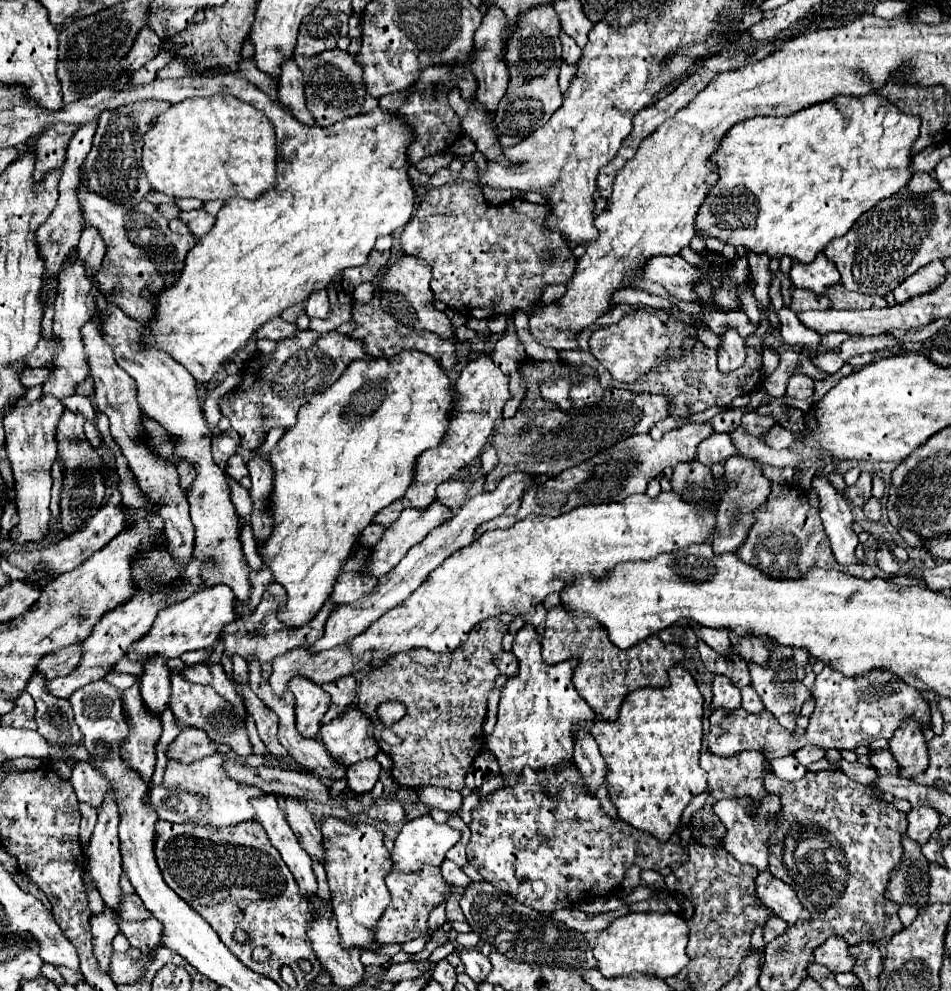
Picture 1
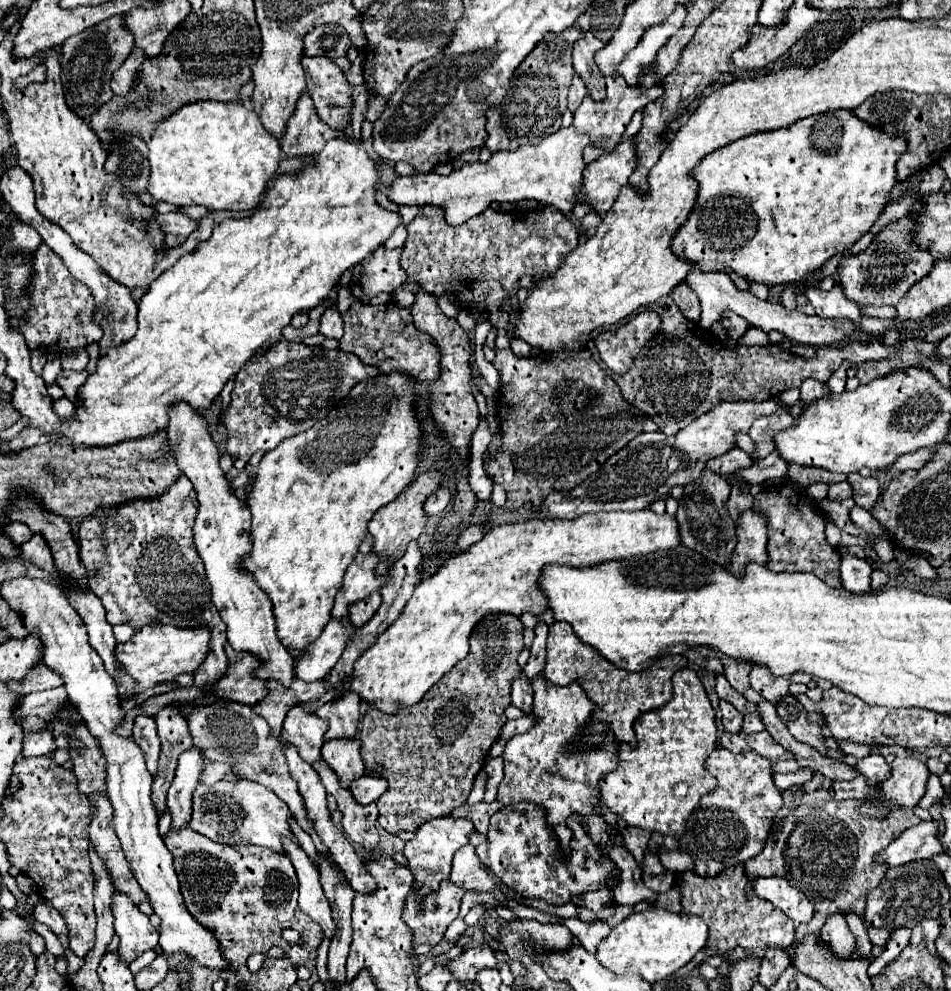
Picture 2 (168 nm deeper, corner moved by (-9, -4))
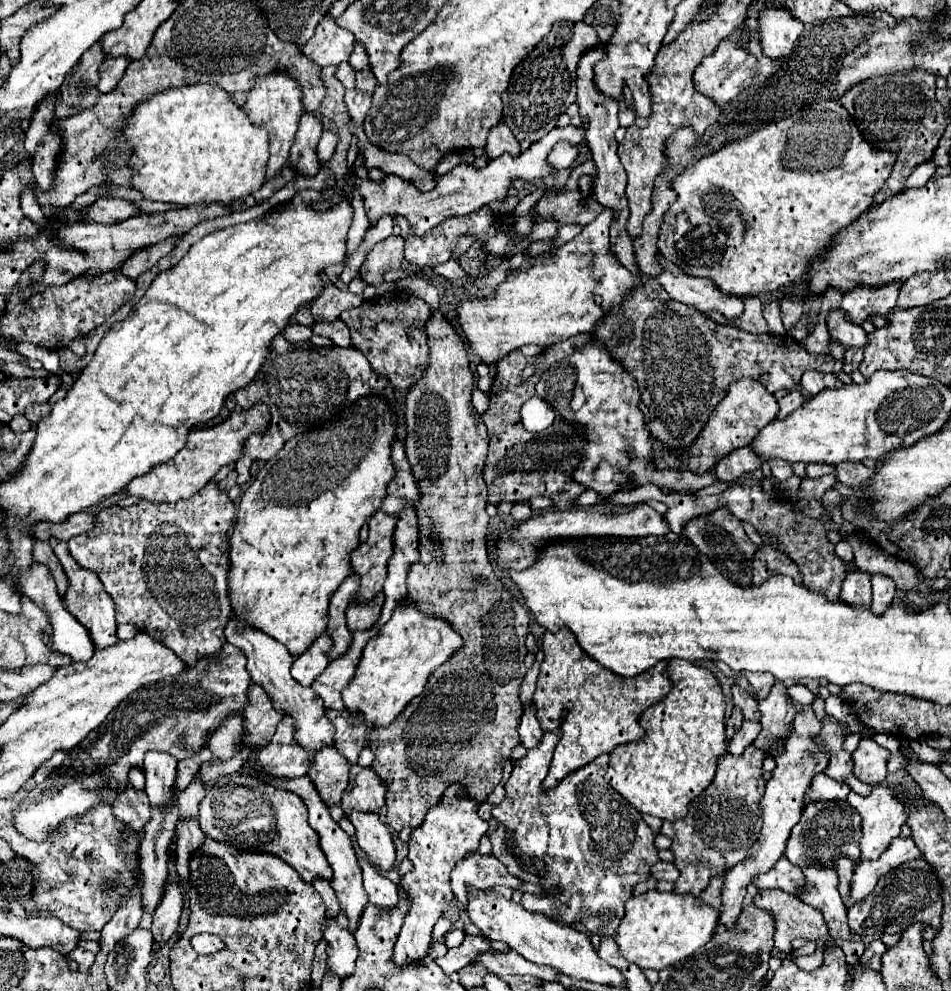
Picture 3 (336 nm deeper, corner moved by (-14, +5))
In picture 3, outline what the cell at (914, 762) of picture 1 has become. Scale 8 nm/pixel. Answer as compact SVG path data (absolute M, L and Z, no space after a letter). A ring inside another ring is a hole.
M877 785L877 787L873 787L873 791L871 791L871 795L867 795L867 797L863 797L863 795L857 795L857 793L849 793L849 797L847 797L847 803L861 815L861 839L859 839L859 849L861 849L861 855L859 855L859 861L857 861L857 865L861 863L861 861L871 861L871 859L879 859L879 855L891 845L891 841L895 839L895 837L899 837L899 831L901 831L901 825L905 823L905 819L907 819L907 815L905 815L905 809L903 809L903 801L897 797L901 793L901 787L897 785L895 789L891 787L891 785Z

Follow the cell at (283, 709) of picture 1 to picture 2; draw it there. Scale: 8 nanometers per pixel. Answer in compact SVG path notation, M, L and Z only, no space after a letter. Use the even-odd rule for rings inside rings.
M318 758L318 762L314 762L312 768L320 774L324 788L336 798L338 808L344 814L342 828L348 834L348 838L362 844L370 852L378 844L378 832L376 832L378 808L376 803L365 806L358 804L348 788L338 786L338 778L334 778L334 770L330 770L330 766L326 766L326 762L322 762L322 758Z

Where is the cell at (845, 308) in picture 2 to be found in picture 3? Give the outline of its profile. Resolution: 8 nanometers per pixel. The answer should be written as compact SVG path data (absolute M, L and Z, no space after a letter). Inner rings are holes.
M841 309L829 313L827 329L829 329L831 341L843 345L845 349L859 349L859 347L865 349L867 347L867 333L863 331L863 327L847 321L847 315Z

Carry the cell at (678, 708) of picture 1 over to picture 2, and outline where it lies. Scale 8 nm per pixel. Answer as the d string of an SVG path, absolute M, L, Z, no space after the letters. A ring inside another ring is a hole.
M682 668L674 672L672 684L674 698L634 722L638 744L634 748L624 742L618 744L618 768L602 778L600 796L610 812L618 814L626 824L680 838L686 828L686 818L716 784L714 778L706 774L704 762L716 748L718 730L714 708L696 672Z

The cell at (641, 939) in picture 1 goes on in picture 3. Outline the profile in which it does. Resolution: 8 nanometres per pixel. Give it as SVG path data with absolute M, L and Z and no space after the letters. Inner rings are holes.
M647 891L633 895L625 905L625 917L617 929L617 945L627 957L641 969L661 971L663 967L689 957L703 947L715 933L719 911L695 895L677 895Z

